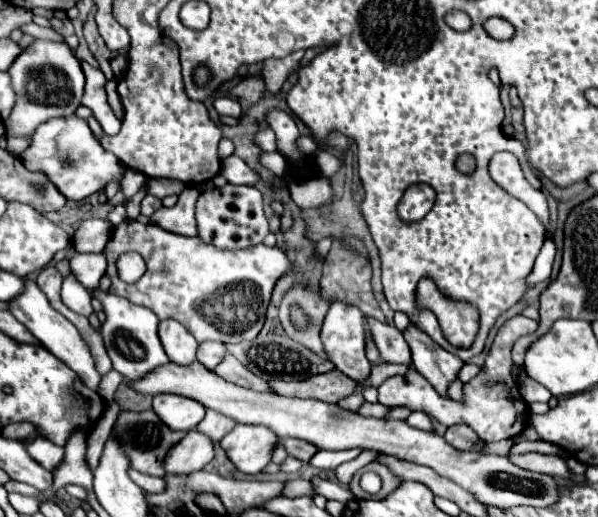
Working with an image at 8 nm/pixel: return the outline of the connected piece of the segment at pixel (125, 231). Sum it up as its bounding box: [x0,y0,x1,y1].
[103,219,295,345]

